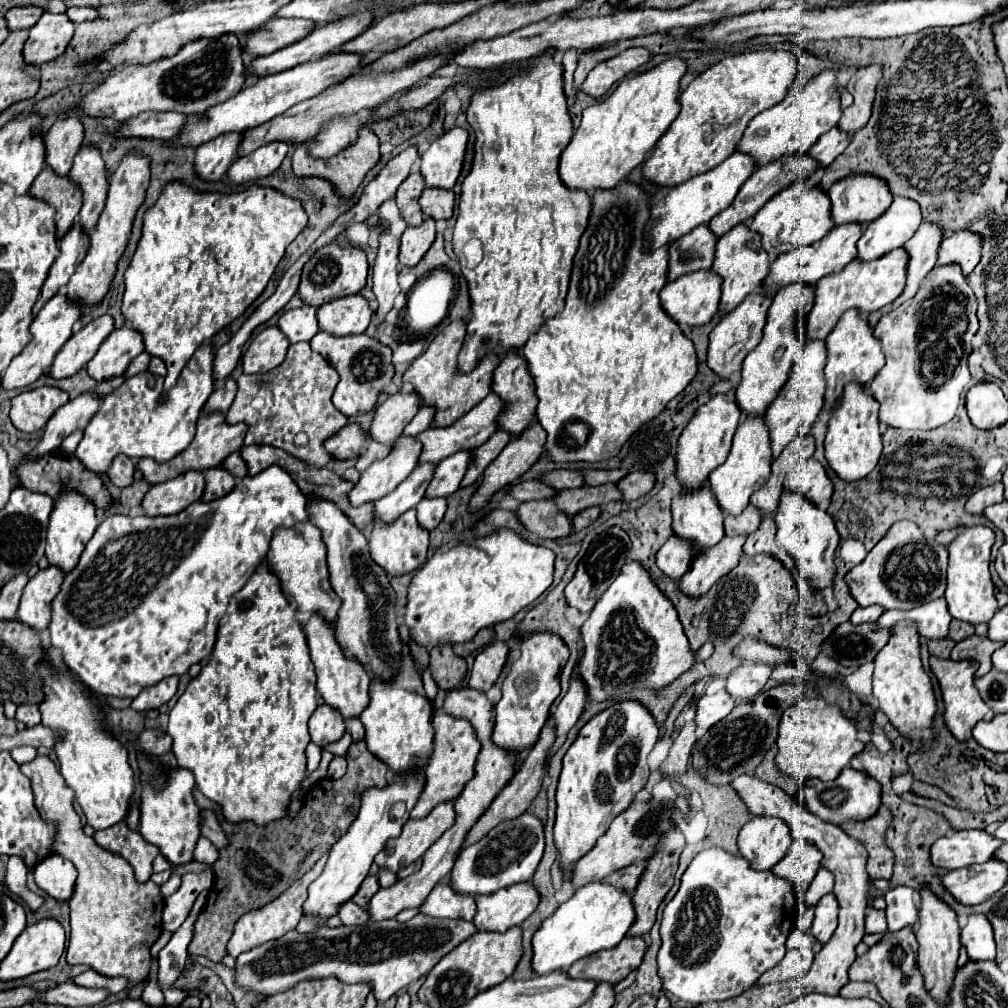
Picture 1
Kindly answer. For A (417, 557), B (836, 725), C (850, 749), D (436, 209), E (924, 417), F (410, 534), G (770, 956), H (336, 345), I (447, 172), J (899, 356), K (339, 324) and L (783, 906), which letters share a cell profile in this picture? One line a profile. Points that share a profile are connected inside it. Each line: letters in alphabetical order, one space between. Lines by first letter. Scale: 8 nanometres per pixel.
A F
B C
D
E J
G L
H
I
K

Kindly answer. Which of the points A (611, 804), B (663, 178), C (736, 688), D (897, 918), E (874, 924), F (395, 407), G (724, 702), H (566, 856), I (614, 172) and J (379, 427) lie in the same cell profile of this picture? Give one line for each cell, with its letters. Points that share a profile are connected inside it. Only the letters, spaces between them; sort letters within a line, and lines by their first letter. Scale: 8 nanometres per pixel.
A H
B
C
D
E
F J
G
I

